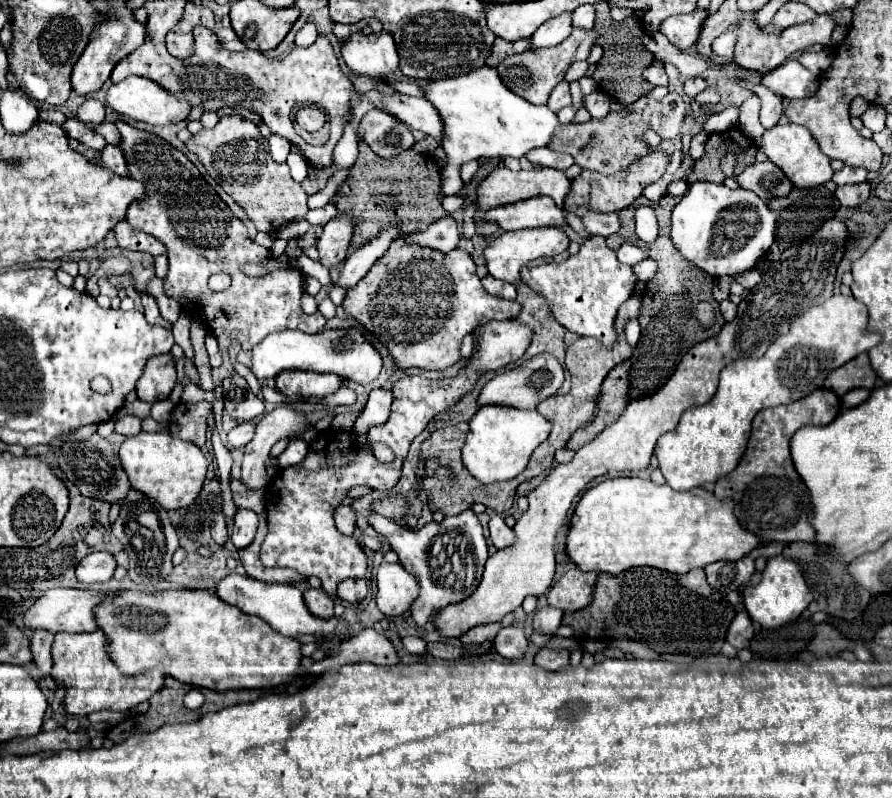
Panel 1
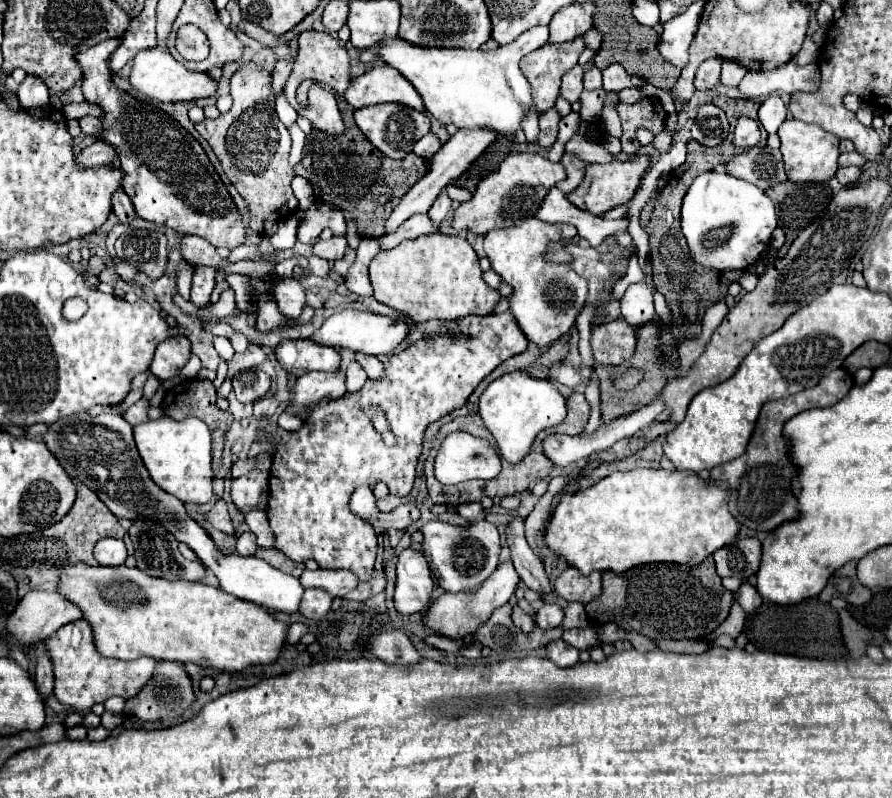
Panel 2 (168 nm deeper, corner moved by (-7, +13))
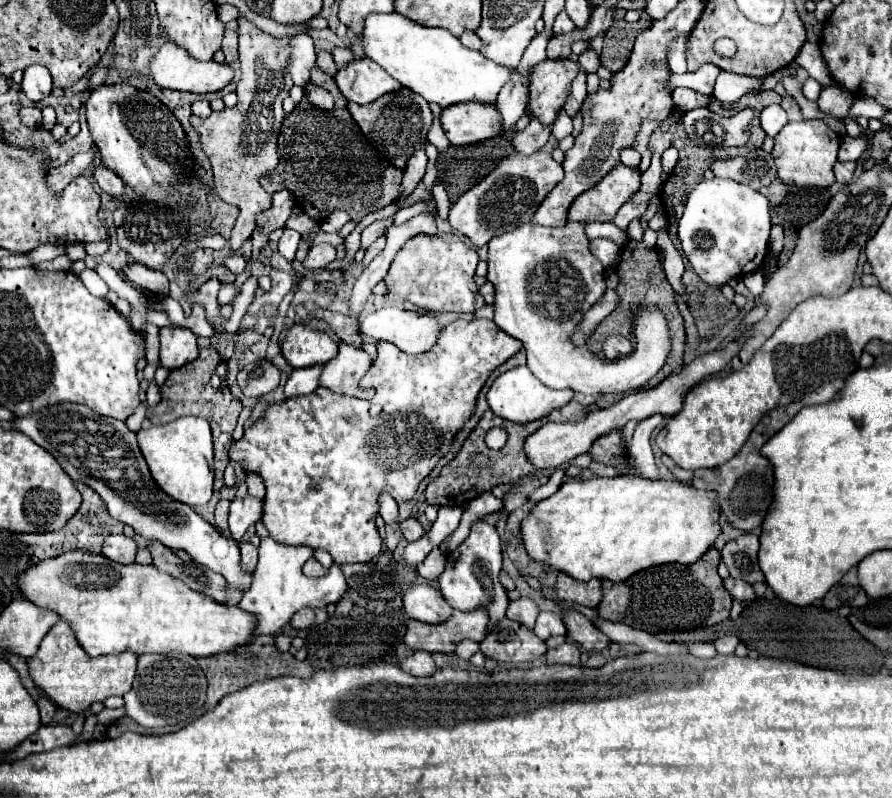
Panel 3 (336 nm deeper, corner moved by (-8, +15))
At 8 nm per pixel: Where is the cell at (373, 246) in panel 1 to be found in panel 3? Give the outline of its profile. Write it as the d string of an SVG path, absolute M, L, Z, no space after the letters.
M514 70L510 84L506 84L500 90L496 110L500 114L500 126L502 130L514 128L514 124L524 116L524 100L528 96L528 86L522 84L522 76Z

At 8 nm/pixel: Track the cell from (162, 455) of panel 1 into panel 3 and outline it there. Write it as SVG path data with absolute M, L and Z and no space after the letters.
M184 416L184 418L178 418L178 420L168 422L168 424L150 426L148 430L142 428L142 430L138 430L138 444L140 444L140 450L148 462L148 468L152 472L156 484L168 496L172 496L184 504L190 504L190 506L208 504L214 489L214 472L210 468L210 464L212 464L212 432L210 432L210 424L204 418Z

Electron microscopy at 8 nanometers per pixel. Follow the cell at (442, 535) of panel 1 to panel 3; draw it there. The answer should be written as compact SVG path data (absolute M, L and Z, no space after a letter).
M476 520L468 540L456 548L456 558L446 560L446 568L438 578L440 592L452 608L472 610L484 604L484 608L488 608L488 614L490 614L490 624L488 624L488 630L490 630L500 618L506 616L506 608L508 608L508 596L504 592L504 586L498 580L500 570L502 570L500 536L494 526L488 526L484 520Z

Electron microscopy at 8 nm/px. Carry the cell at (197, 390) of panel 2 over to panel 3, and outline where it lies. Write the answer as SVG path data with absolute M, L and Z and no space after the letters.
M204 348L200 350L198 358L182 368L176 368L170 372L168 381L164 382L164 386L160 388L160 392L164 392L164 398L160 402L160 406L156 406L156 412L154 414L162 414L162 418L166 420L174 420L174 418L180 418L180 416L186 416L186 414L194 414L194 416L200 416L200 418L212 418L212 434L216 438L216 444L214 444L214 490L220 490L224 486L224 480L222 480L222 474L224 474L224 468L226 464L230 462L228 460L228 448L232 444L232 432L238 424L238 416L240 416L240 410L242 410L242 402L238 398L234 398L230 394L230 390L212 390L210 386L210 376L214 374L214 368L218 366L220 362L220 354L216 348Z

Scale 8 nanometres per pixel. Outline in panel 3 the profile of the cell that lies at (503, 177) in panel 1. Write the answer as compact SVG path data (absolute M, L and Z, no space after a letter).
M520 152L510 154L500 166L490 172L480 184L462 194L450 208L450 226L468 236L474 246L484 246L490 238L510 232L532 220L538 206L550 194L550 190L564 178L564 168L546 152L534 152L524 156Z

